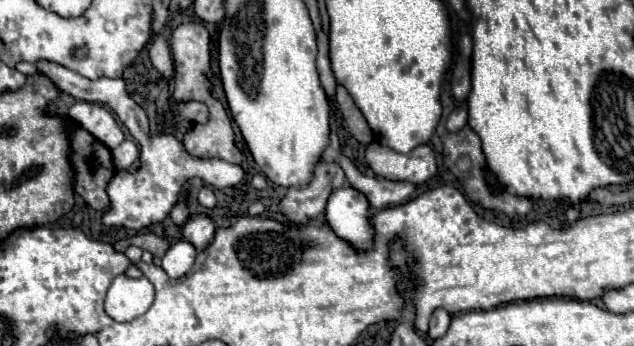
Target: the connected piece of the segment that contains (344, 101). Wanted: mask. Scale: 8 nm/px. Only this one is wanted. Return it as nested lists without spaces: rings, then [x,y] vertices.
[[[344,86],[336,88],[336,102],[338,102],[338,110],[342,114],[344,128],[348,130],[348,134],[354,136],[362,144],[370,144],[374,140],[372,138],[372,130],[370,130],[368,122],[364,120],[362,112],[358,110],[358,106],[354,104],[352,96],[346,92]]]

